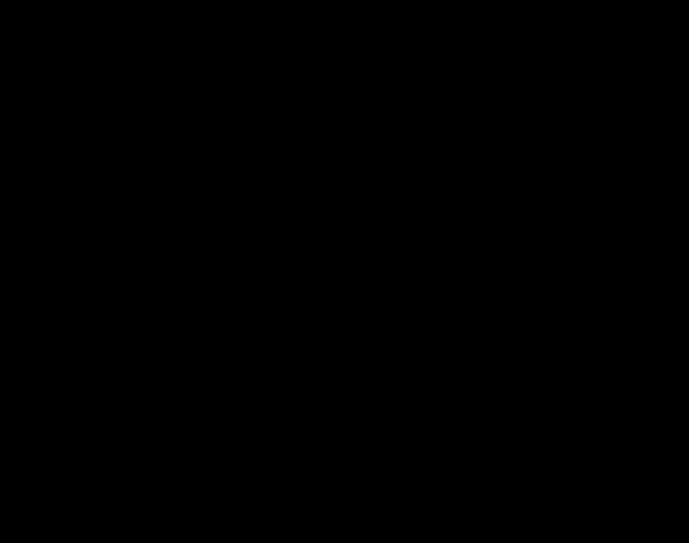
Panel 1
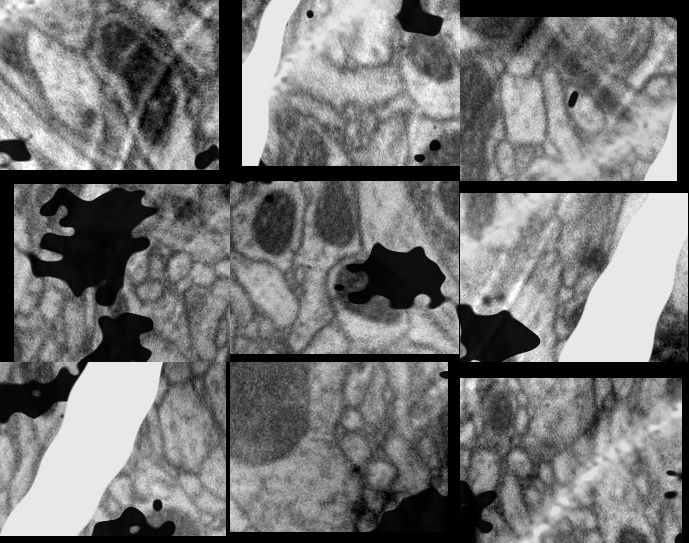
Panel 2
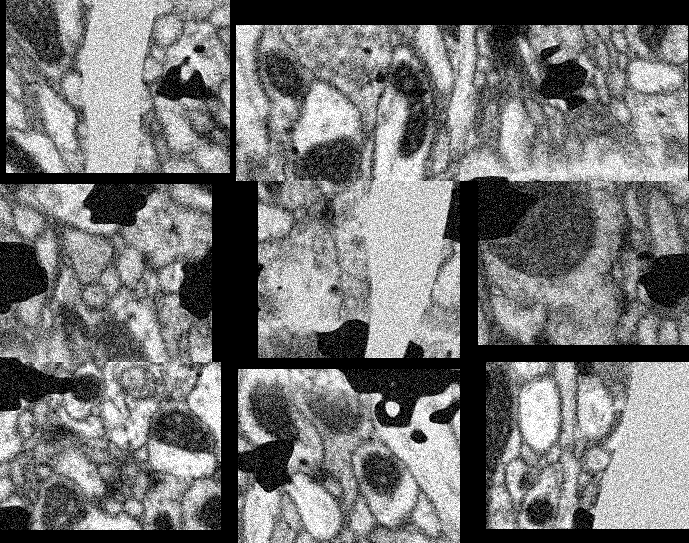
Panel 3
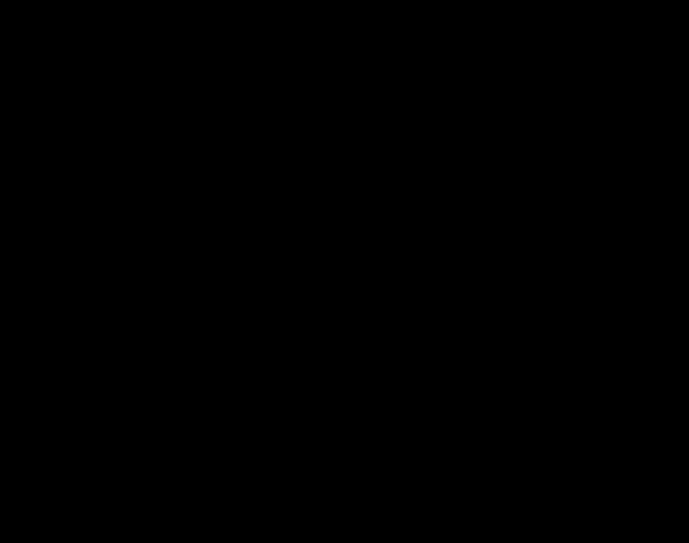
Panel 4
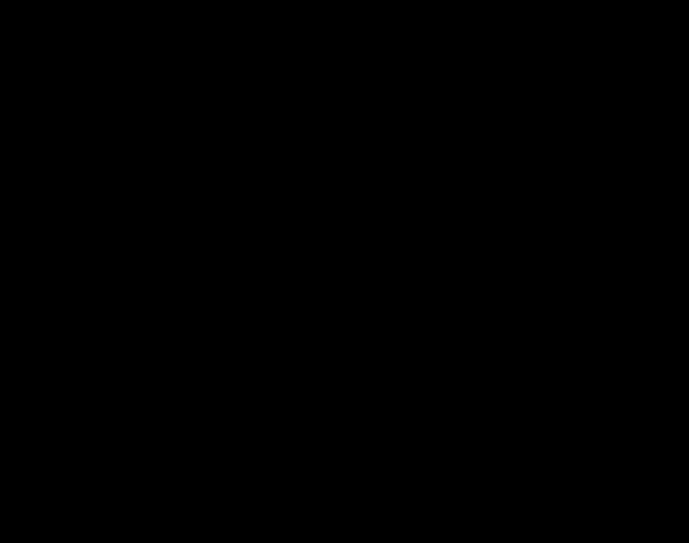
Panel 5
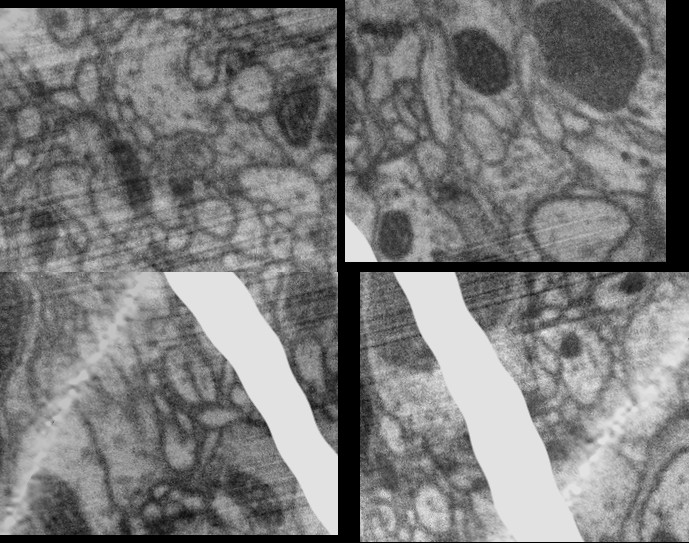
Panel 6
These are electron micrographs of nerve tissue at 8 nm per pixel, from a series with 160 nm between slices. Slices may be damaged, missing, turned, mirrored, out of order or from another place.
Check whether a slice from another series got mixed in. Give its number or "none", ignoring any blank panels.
none

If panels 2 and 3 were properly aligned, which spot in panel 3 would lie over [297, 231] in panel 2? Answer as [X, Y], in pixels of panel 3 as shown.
[291, 413]

